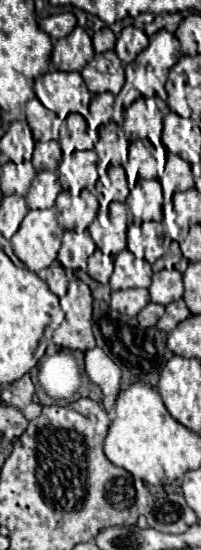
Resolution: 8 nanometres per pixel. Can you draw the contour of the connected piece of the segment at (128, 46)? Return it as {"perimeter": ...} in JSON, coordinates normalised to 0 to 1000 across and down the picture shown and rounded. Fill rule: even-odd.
{"perimeter":[[[627,47],[577,76],[577,98],[617,116],[647,116],[736,80],[736,65],[716,62],[716,55],[677,51],[677,47]]]}

